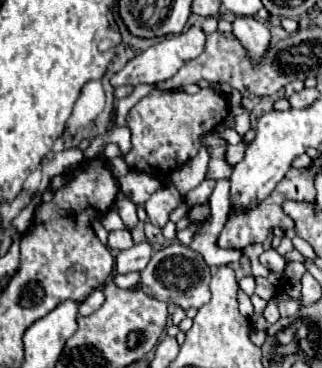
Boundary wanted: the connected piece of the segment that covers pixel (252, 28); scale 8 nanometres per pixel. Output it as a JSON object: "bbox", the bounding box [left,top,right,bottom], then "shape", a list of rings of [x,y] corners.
{"bbox":[232,16,270,60],"shape":[[[236,16],[232,20],[232,34],[244,44],[252,60],[258,60],[270,46],[270,30],[256,18]]]}

